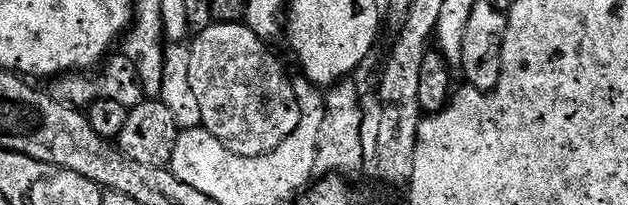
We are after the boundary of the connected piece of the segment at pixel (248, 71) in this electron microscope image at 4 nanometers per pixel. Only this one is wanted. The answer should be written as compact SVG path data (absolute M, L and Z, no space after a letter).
M242 21L236 23L214 23L209 27L205 27L202 31L197 32L197 34L193 36L193 39L194 44L189 44L188 47L190 52L190 60L188 61L188 81L192 85L192 93L196 97L197 105L200 107L201 126L205 127L212 137L218 138L224 146L232 151L232 153L243 155L248 158L270 153L278 147L294 129L296 129L296 125L298 125L300 120L300 105L298 104L296 93L294 92L294 84L291 76L286 76L286 71L282 68L281 61L266 48L269 46L267 46L264 40Z

